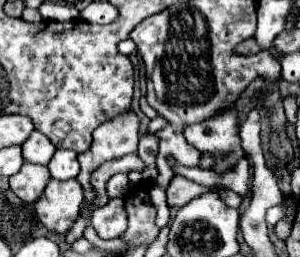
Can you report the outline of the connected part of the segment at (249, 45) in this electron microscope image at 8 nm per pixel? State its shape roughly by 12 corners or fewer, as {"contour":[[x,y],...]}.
{"contour":[[254,37],[236,45],[238,55],[252,55],[260,51]]}

